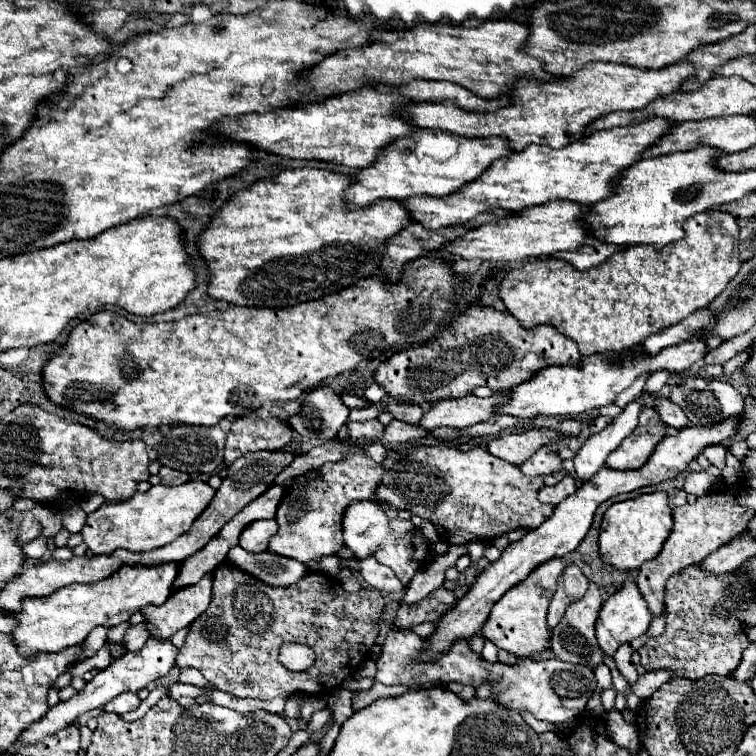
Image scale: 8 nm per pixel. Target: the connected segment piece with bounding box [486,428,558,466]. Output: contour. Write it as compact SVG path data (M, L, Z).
M526 430L522 434L512 432L506 436L496 436L486 444L486 450L496 456L502 458L514 466L522 466L524 460L528 460L540 446L548 444L554 436L558 436L552 430Z

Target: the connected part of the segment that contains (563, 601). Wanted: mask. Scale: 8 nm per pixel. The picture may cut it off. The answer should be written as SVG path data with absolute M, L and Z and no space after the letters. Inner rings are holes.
M568 564L566 570L562 572L562 576L558 578L558 592L554 594L550 608L548 608L548 630L552 632L554 626L560 622L560 618L564 616L564 610L578 598L584 596L588 588L588 578L582 574L582 570L576 564Z

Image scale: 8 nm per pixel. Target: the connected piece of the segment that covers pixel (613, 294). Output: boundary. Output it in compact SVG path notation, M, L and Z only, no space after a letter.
M722 210L700 212L698 216L690 216L684 228L684 238L676 240L674 244L666 244L666 248L624 248L610 256L610 260L594 266L590 270L576 270L574 266L566 264L564 260L554 258L538 258L522 268L510 270L498 286L500 298L510 314L524 326L534 328L540 324L554 326L560 334L572 338L582 356L592 354L608 354L608 352L622 352L640 344L640 340L648 338L650 334L660 332L662 328L674 326L676 322L684 320L698 308L706 308L724 288L726 284L738 274L742 266L738 260L738 224L734 216Z

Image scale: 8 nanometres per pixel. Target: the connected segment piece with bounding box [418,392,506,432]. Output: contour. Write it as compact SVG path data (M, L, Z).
M496 392L490 398L476 398L470 394L458 400L442 400L436 402L432 408L424 410L418 426L426 432L432 432L440 426L466 428L494 418L494 404L500 404L502 400L506 400L506 392Z

